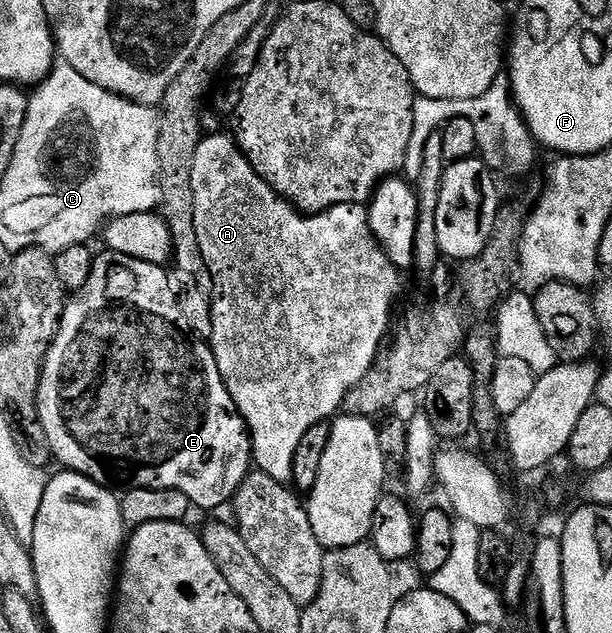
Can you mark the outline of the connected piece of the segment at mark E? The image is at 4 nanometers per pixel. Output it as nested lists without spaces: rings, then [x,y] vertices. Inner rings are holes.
[[[99,253],[92,263],[88,281],[68,300],[63,310],[59,330],[49,347],[39,380],[39,422],[49,439],[52,458],[56,462],[60,461],[64,470],[85,475],[93,483],[112,491],[179,489],[191,500],[196,510],[219,509],[226,501],[228,504],[253,469],[251,434],[221,379],[221,371],[211,353],[210,344],[198,345],[194,340],[198,341],[187,324],[187,318],[182,315],[179,298],[170,286],[168,270],[164,266],[145,263],[141,259],[129,259],[129,255],[120,253]]]

